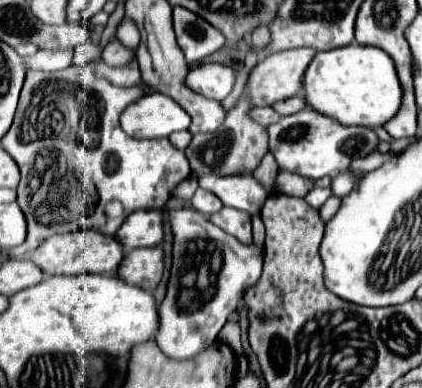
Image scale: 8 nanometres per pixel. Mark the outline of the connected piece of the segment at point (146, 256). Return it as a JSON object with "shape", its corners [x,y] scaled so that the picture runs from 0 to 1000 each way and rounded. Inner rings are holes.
{"shape":[[[382,637],[358,642],[315,642],[296,657],[287,678],[287,714],[315,724],[315,735],[334,735],[334,745],[353,745],[358,755],[382,729],[391,693],[391,652]]]}

